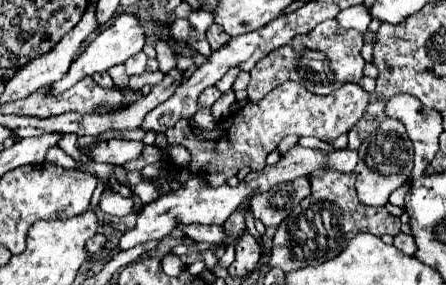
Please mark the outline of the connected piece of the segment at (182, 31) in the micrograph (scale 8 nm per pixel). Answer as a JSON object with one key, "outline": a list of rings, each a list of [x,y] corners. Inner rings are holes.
{"outline":[[[176,18],[174,22],[172,22],[172,34],[174,34],[174,38],[178,38],[178,40],[188,40],[188,36],[194,32],[194,28],[192,28],[192,24],[186,20],[186,18]]]}

